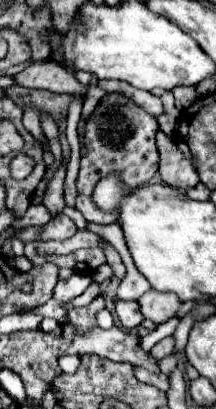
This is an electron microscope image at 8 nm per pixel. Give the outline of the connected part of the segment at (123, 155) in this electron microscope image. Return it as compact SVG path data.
M111 92L105 94L93 114L85 122L85 136L83 136L83 146L85 146L85 156L81 158L81 170L77 176L77 210L85 216L87 222L95 224L115 224L117 222L117 212L103 212L93 204L91 192L99 180L103 180L107 174L113 172L125 172L125 190L131 192L133 188L147 184L157 168L159 168L159 152L155 144L155 134L157 134L157 118L139 108L131 98Z

